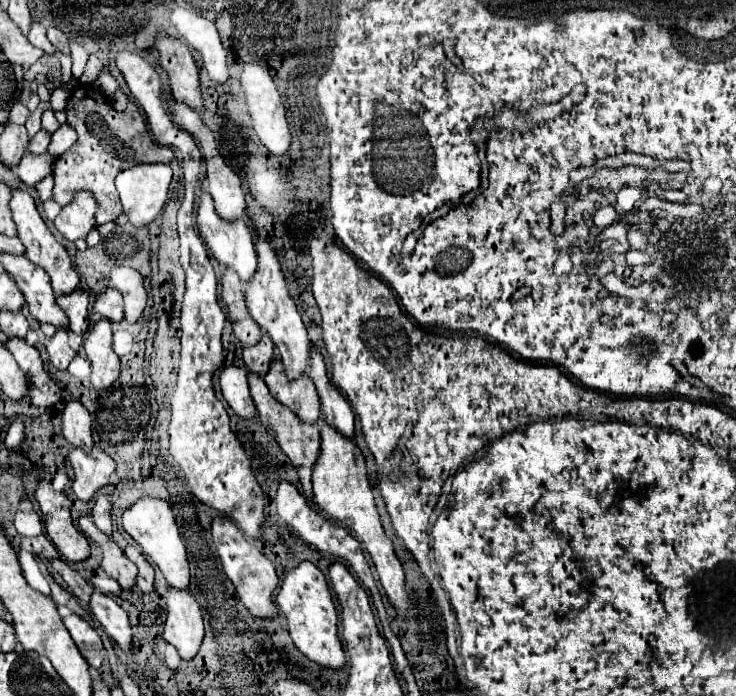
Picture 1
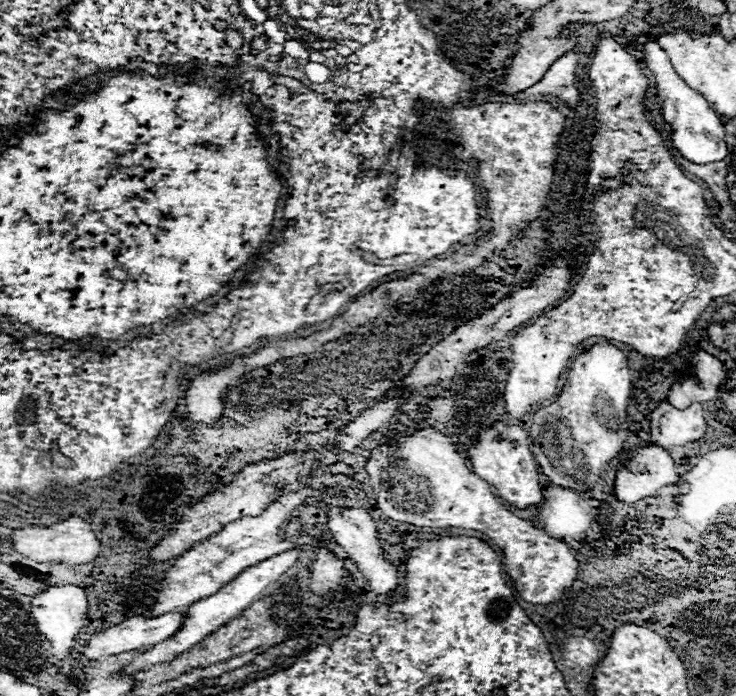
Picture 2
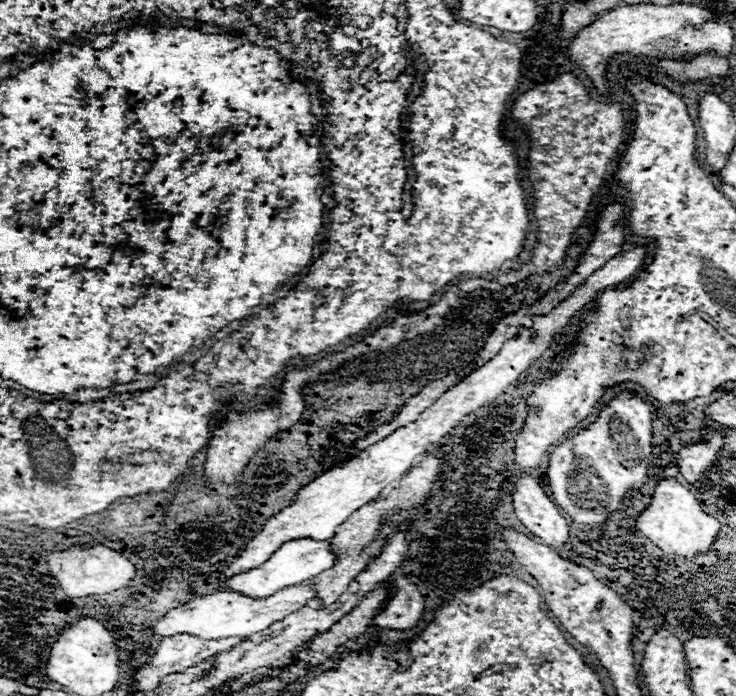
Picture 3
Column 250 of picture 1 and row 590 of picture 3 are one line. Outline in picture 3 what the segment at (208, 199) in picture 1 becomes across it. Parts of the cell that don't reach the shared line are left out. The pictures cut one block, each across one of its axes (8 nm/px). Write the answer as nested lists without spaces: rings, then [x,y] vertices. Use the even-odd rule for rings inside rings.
[[[298,538],[294,542],[284,542],[262,566],[230,578],[226,582],[226,588],[234,590],[234,592],[248,594],[252,598],[266,598],[280,588],[294,586],[294,584],[300,584],[304,580],[314,578],[316,574],[334,566],[334,562],[336,562],[336,554],[330,550],[330,540],[318,542],[318,540],[312,540],[312,538]]]

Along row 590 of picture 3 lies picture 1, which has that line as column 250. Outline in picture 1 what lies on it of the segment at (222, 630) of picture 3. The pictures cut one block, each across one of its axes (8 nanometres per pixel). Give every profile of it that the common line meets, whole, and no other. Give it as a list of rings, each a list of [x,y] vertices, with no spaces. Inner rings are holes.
[[[252,226],[252,238],[254,238],[254,246],[256,246],[256,254],[258,254],[258,268],[254,272],[254,276],[246,282],[246,308],[250,312],[250,316],[260,324],[260,328],[264,332],[268,332],[268,336],[272,338],[288,378],[296,378],[302,372],[308,372],[308,358],[310,358],[310,340],[306,334],[306,326],[302,324],[302,318],[298,314],[298,308],[294,304],[294,300],[288,294],[286,282],[284,282],[284,274],[280,268],[280,262],[276,258],[276,252],[272,250],[272,246],[256,234],[256,228]]]

